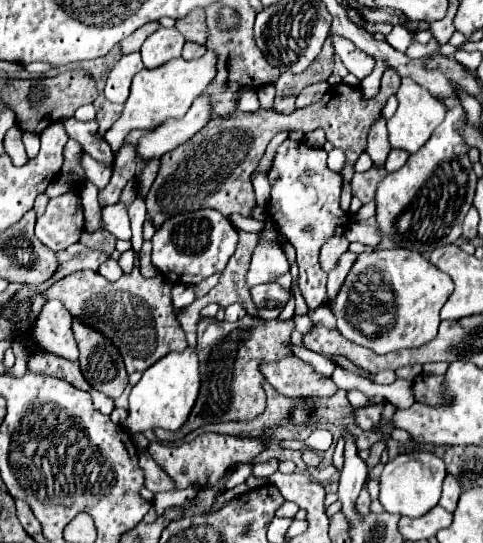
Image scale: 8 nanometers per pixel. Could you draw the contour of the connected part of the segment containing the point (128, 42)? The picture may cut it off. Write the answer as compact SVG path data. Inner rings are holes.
M149 22L149 24L141 26L141 30L135 30L129 38L125 38L125 40L121 42L123 54L129 54L129 52L139 50L139 48L141 48L141 44L145 42L145 38L147 38L149 34L153 34L155 30L159 30L159 28L161 28L161 24L159 24L159 22Z

